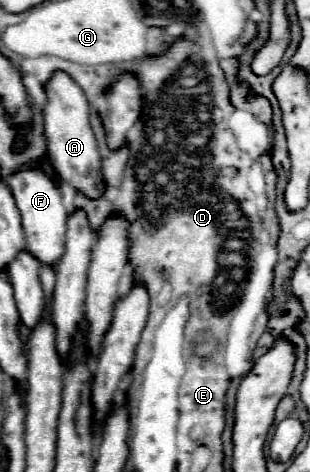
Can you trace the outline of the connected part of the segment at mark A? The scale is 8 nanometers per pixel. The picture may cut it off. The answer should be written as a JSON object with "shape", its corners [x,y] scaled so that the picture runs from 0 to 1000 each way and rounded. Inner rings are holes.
{"shape":[[[177,153],[165,174],[152,178],[152,225],[139,242],[158,339],[184,373],[223,386],[248,407],[274,411],[281,419],[319,419],[339,390],[326,377],[326,331],[300,275],[287,267],[287,220],[255,178],[229,169],[210,153]]]}

